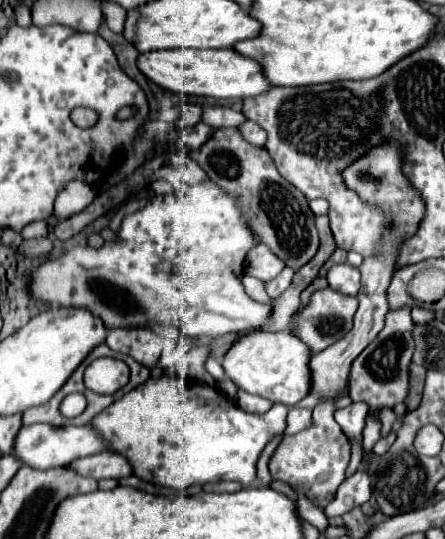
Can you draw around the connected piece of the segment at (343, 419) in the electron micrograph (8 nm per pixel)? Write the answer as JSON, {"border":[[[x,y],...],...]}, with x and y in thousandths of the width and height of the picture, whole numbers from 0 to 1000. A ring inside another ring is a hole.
{"border":[[[793,748],[789,755],[762,759],[753,766],[753,781],[766,788],[771,803],[780,807],[789,829],[793,829],[793,844],[789,844],[789,870],[802,870],[811,848],[816,848],[816,833],[811,833],[811,818],[816,818],[816,792],[820,792],[820,777],[825,777],[829,755],[820,748]]]}

